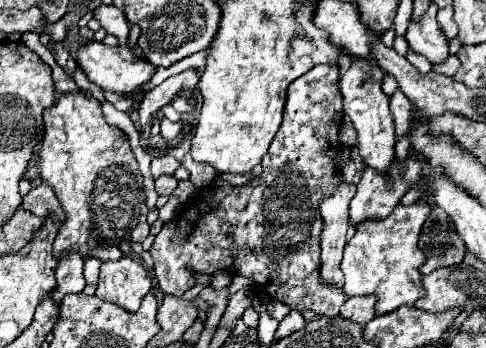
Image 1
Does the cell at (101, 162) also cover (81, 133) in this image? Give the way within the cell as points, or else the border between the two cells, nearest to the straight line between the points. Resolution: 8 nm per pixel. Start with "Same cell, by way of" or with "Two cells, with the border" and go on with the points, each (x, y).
Same cell, by way of (88, 150)

